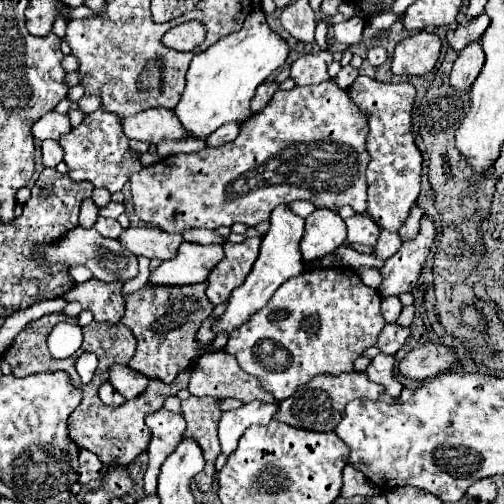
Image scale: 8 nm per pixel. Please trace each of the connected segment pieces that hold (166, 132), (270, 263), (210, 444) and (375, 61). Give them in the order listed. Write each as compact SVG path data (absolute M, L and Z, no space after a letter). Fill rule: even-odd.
M149 108L137 112L135 116L121 118L121 126L127 138L145 140L151 144L157 144L161 140L187 138L187 132L183 132L183 126L179 124L177 116L165 108Z
M283 204L283 206L279 206L279 208L275 208L271 212L271 220L269 222L271 222L271 228L263 236L259 258L255 260L253 270L247 276L247 280L243 282L243 286L235 288L235 292L227 300L227 310L219 318L219 322L215 324L215 332L217 334L221 334L221 332L233 332L235 326L245 324L251 314L255 314L259 308L263 308L263 304L267 304L267 298L271 298L273 292L285 280L289 280L289 278L293 278L293 276L297 276L297 274L303 272L303 258L301 258L299 242L303 238L305 220L301 216L297 216L287 204Z
M189 396L187 400L183 400L181 408L187 422L183 438L193 438L201 446L205 456L205 468L195 476L195 482L201 492L209 492L215 478L215 460L221 452L217 440L217 424L223 410L219 408L219 400L197 396Z
M373 46L367 52L367 60L371 66L381 66L387 60L387 50L383 46Z

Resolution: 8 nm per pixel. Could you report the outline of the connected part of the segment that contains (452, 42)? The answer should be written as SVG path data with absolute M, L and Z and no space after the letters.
M479 14L477 18L471 18L467 22L461 22L455 30L447 32L447 42L455 52L461 52L471 40L481 40L481 34L487 30L489 16Z

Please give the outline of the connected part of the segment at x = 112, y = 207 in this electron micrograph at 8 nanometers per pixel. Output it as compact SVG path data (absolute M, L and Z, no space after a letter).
M109 202L107 206L103 206L103 208L99 208L99 216L103 216L103 218L117 218L119 214L123 214L125 212L125 208L123 208L123 204L121 202Z

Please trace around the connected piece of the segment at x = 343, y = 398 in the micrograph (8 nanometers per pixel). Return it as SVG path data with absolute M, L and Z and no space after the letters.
M349 372L343 376L317 376L315 380L307 382L303 388L299 388L293 396L279 402L277 420L285 422L289 426L301 428L301 430L315 430L315 432L335 430L343 418L345 404L349 400L355 400L355 398L377 400L383 394L383 390L385 388L371 382L365 372Z

